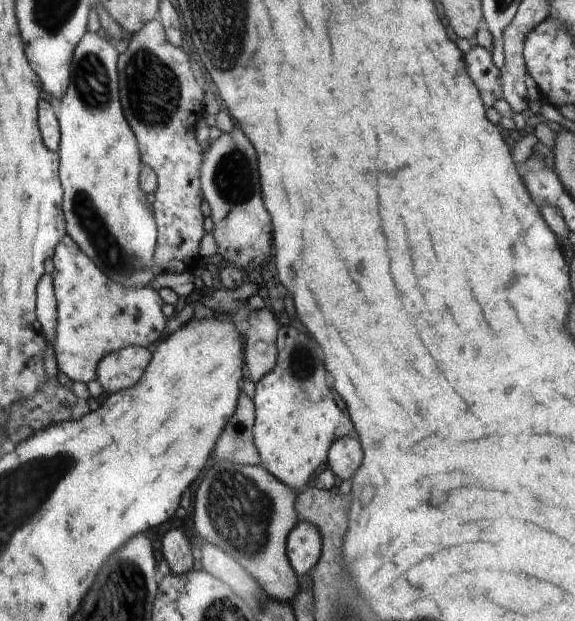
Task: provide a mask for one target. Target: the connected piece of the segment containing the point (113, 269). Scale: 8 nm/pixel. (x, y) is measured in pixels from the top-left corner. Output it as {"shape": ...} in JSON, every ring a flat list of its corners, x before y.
{"shape":[[96,32,87,33,86,37,82,40,82,44,78,46,74,56,72,68,73,78,70,89,67,91,62,102,58,105,59,120,62,124,62,148,60,150,60,154,62,155,62,168,60,175,66,188,65,212,68,220,69,234,78,242,78,245,87,253,87,256,89,256,93,262,96,262,113,280,121,283,127,288,142,289,149,287,149,284,151,284,158,275,154,269,160,230,158,227,158,219,156,218,155,204,149,202,149,198,147,198,147,193,143,190,141,182,141,175,145,162,142,159,142,149,138,135,134,127,131,126,122,103,120,58,121,55,117,52,116,46,111,44,109,37,101,36,101,34,97,34]]}

